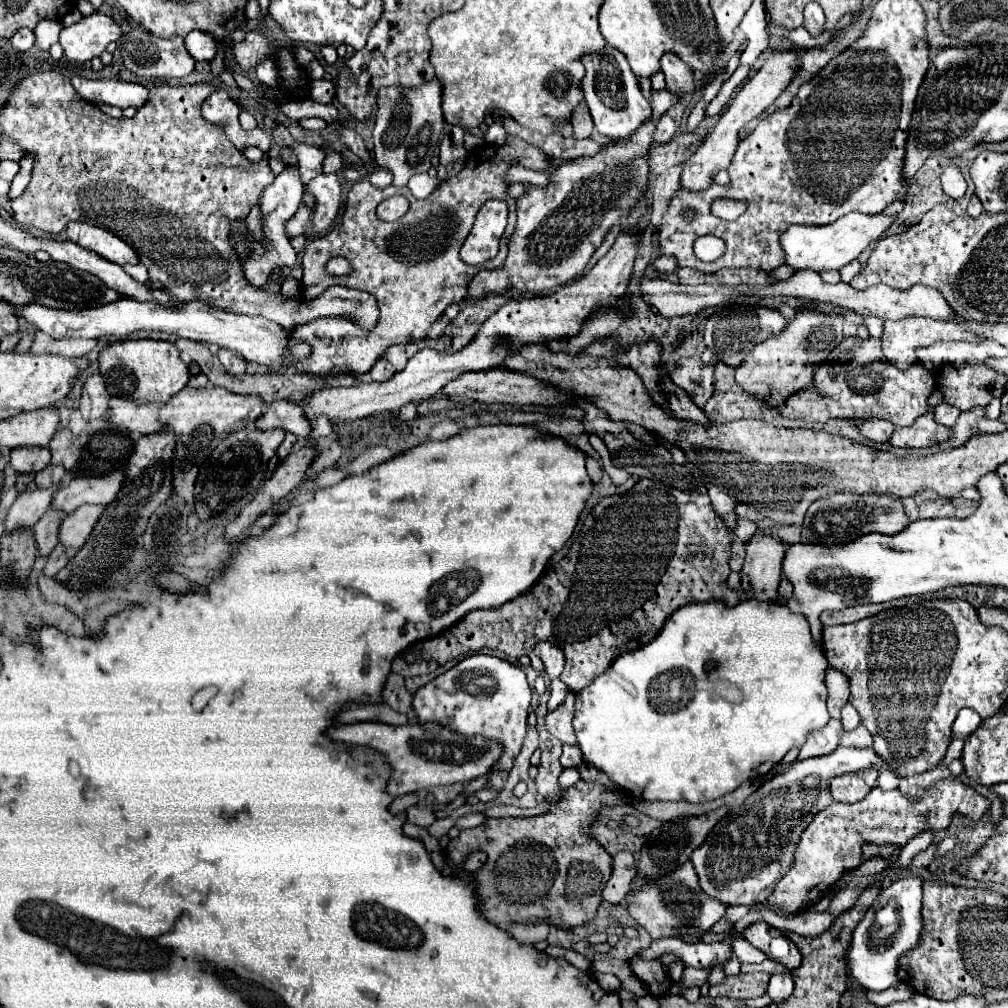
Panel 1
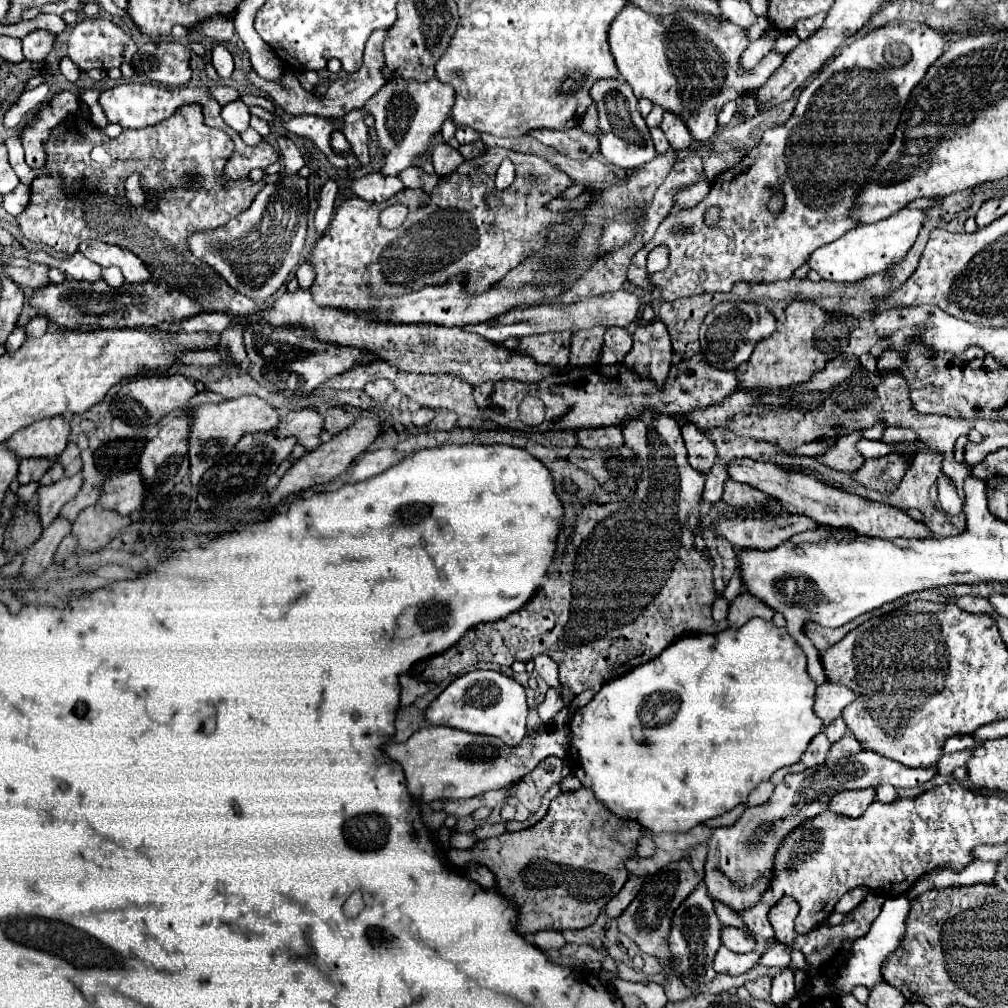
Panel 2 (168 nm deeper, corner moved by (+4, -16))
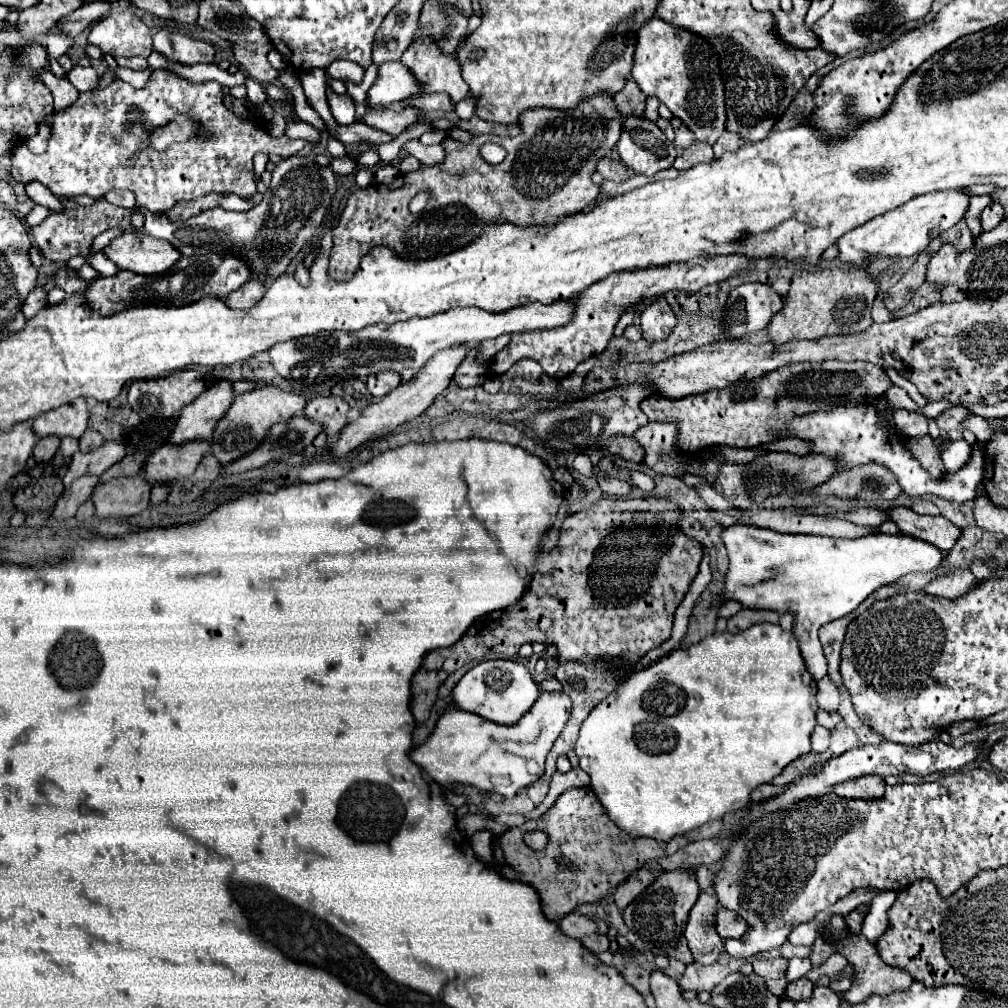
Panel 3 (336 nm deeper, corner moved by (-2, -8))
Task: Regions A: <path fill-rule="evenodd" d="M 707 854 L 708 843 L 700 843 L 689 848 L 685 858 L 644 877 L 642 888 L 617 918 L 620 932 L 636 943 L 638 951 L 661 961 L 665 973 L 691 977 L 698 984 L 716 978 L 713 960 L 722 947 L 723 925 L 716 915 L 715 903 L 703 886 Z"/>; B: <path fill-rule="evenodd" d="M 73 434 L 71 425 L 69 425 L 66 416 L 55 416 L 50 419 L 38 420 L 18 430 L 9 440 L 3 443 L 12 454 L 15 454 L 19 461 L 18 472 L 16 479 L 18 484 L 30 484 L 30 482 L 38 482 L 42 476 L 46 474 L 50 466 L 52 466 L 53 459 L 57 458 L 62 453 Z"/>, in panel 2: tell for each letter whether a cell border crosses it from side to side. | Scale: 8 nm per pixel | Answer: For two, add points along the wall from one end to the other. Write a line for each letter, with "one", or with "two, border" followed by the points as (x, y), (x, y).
A: two, border (702, 883), (682, 900), (670, 916), (669, 931), (664, 940), (670, 961), (662, 964)
B: two, border (51, 460), (48, 457), (27, 457), (19, 461)

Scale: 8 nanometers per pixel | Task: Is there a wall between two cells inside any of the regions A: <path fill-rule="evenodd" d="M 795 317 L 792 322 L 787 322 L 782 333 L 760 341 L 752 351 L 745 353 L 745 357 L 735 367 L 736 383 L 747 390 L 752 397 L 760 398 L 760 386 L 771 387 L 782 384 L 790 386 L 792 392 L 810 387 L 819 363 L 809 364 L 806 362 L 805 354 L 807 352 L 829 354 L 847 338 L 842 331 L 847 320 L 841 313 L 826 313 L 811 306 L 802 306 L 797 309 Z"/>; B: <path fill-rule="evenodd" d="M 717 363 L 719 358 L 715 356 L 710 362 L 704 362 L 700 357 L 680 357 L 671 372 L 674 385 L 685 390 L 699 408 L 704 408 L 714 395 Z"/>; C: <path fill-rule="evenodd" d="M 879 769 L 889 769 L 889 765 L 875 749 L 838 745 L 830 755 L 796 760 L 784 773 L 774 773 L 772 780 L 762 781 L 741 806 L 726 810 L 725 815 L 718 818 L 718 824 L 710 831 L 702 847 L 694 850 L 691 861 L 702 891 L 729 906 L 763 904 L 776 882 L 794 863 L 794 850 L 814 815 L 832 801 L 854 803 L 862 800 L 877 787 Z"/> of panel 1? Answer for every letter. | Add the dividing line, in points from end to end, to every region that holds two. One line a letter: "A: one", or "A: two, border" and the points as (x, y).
A: one
B: one
C: two, border (878, 769), (873, 766), (837, 775), (829, 784), (830, 795), (833, 800)

